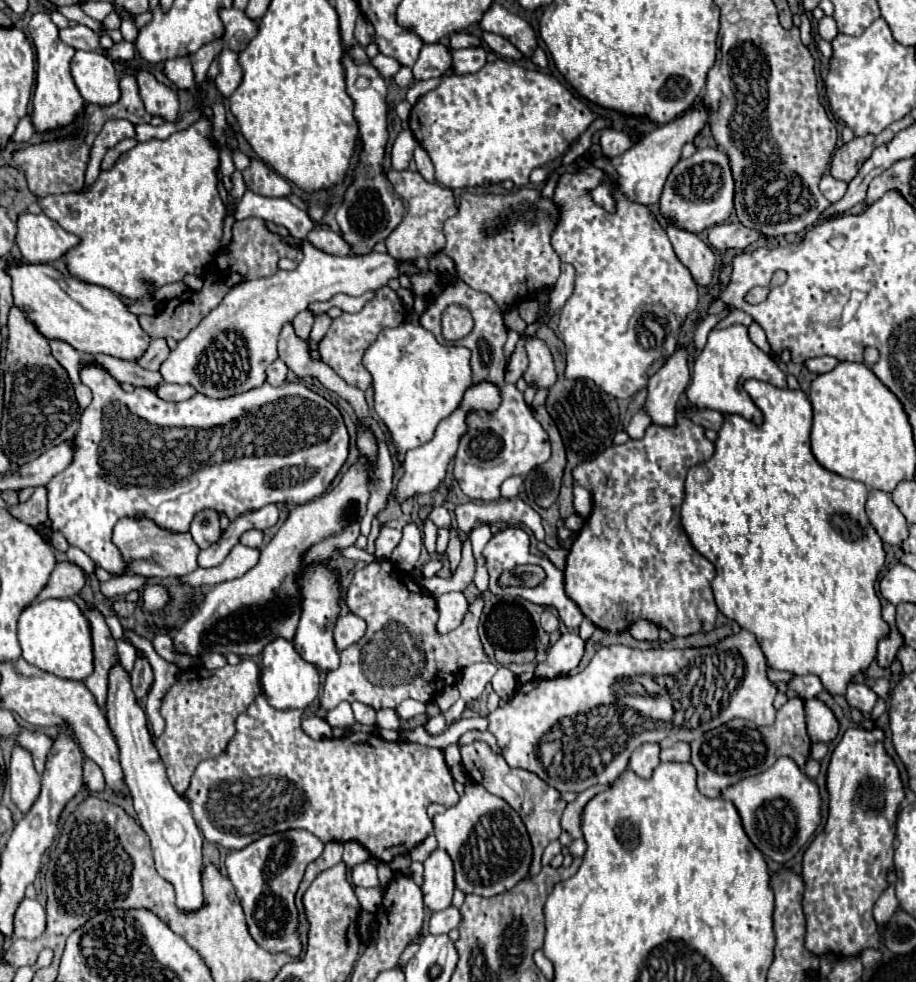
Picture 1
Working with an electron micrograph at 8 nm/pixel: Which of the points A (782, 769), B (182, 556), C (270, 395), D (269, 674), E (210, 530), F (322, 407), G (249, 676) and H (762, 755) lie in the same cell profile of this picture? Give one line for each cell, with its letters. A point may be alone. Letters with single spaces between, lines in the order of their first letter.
A
B
C F
D
E
G
H

